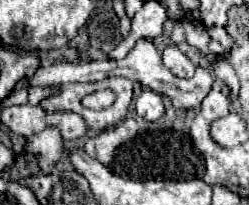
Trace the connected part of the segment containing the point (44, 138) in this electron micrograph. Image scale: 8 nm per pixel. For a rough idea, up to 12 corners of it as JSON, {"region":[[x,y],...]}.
{"region":[[45,128],[29,138],[41,174],[49,174],[63,154],[61,134]]}

